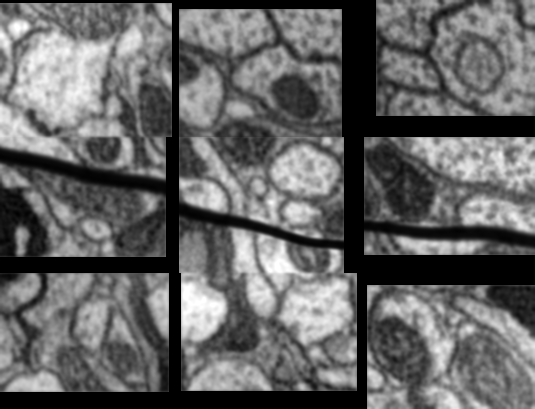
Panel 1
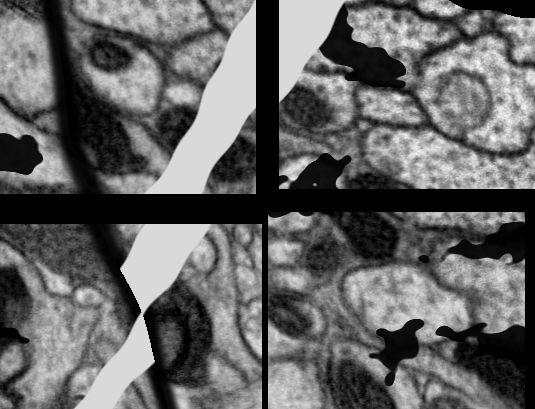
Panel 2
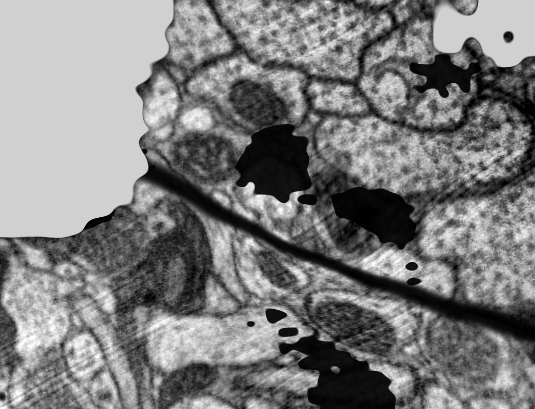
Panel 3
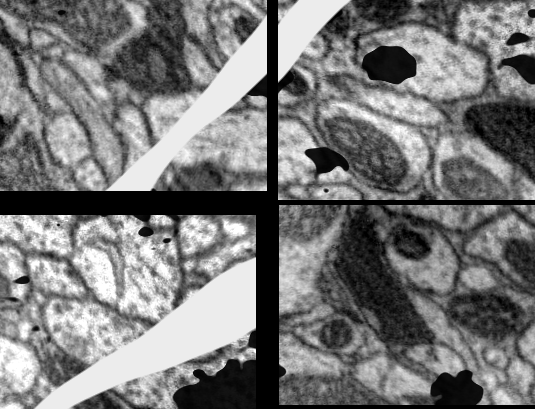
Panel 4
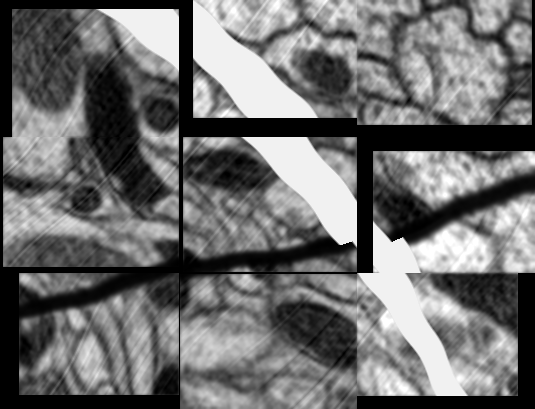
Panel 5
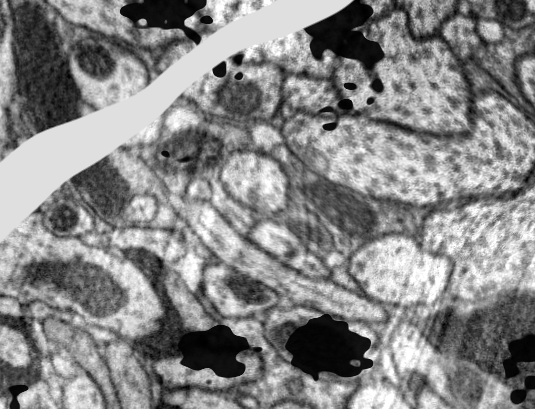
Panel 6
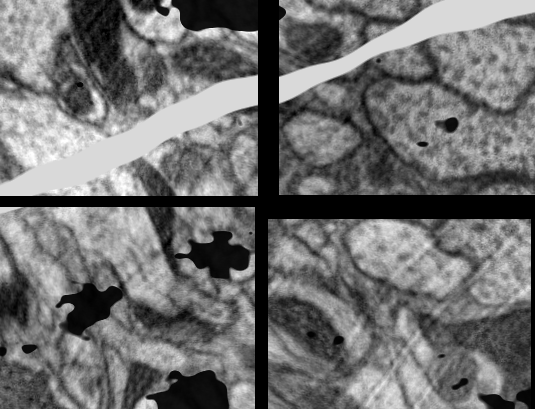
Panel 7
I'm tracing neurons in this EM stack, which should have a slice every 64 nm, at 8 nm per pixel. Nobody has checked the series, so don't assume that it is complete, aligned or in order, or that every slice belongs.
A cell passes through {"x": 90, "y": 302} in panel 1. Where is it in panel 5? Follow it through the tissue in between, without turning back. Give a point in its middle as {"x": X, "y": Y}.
{"x": 91, "y": 364}

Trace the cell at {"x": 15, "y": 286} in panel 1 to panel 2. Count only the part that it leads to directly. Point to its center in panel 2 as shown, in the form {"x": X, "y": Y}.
{"x": 12, "y": 362}

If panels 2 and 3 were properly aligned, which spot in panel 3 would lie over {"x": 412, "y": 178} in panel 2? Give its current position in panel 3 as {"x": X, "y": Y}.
{"x": 359, "y": 170}

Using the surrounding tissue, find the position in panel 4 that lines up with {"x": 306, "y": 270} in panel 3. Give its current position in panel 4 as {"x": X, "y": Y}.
{"x": 320, "y": 72}

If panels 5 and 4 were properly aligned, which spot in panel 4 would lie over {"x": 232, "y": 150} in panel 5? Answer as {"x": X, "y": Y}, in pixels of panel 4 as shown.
{"x": 498, "y": 293}

